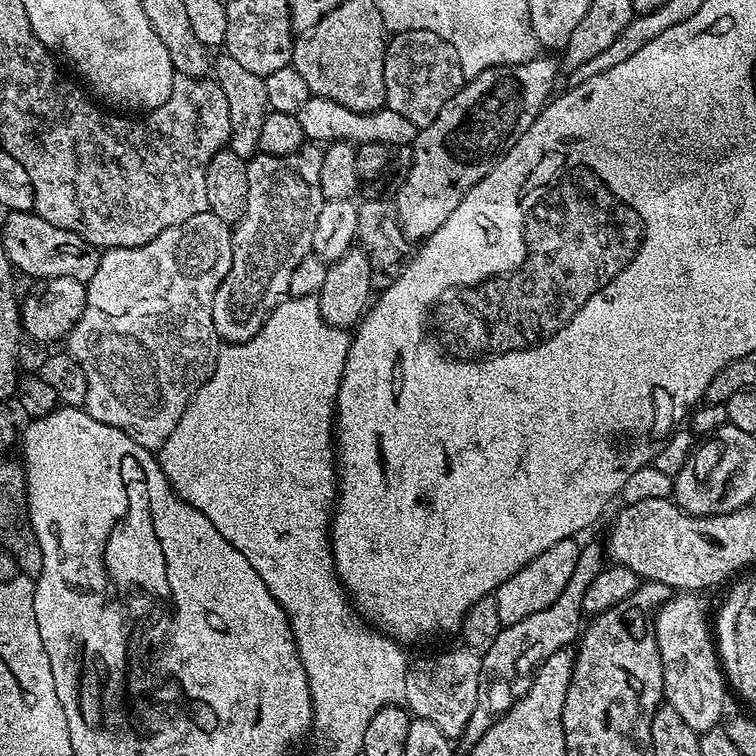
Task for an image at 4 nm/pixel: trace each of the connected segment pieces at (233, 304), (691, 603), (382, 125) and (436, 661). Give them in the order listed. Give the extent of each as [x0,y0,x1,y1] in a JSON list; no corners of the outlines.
[[212,146,325,344],[654,594,726,733],[295,95,417,149],[404,646,481,738]]

